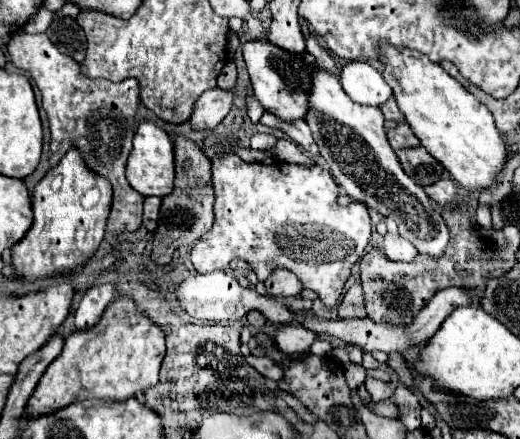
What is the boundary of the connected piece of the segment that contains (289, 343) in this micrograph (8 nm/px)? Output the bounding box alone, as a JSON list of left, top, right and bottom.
[274,324,316,354]

